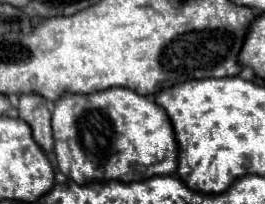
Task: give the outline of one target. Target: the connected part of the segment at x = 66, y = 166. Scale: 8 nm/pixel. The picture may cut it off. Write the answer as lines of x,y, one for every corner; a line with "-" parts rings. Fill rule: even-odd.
108,88
92,94
64,94
54,104
52,130
56,142
56,160
60,172
76,184
90,184
90,180
122,180
138,182
152,176
174,174
178,166
178,144
168,114
148,96
140,96
128,88

